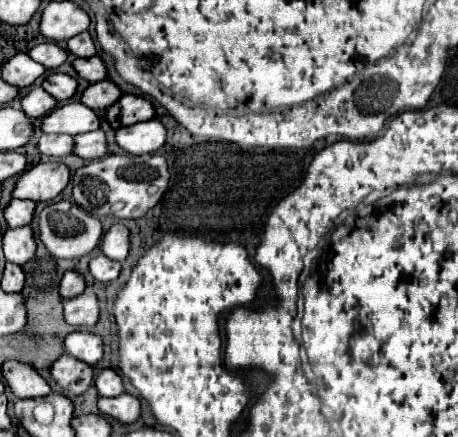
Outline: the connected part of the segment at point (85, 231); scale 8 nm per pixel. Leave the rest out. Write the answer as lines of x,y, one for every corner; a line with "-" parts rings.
56,201
46,205
38,213
38,225
40,225
38,239
46,245
52,257
60,257
60,259
76,259
88,255
98,247
102,235
102,223
96,217
84,213
76,203
70,201

